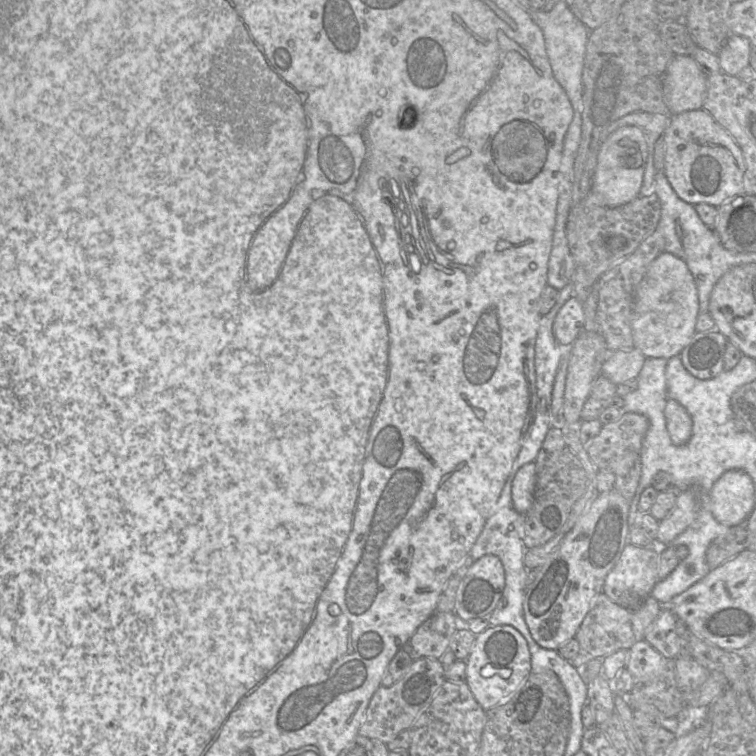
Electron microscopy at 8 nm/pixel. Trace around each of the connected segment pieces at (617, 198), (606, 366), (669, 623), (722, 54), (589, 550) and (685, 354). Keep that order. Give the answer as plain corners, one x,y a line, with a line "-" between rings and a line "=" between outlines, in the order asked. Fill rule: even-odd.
624,126
610,133
603,142
592,178
591,190
609,207
624,205
639,196
648,159
648,146
642,130
=
636,348
611,351
601,368
601,375
617,386
637,379
646,357
=
661,604
661,611
646,630
644,640
666,659
675,660
679,655
677,626
678,619
675,614
=
730,35
717,54
721,71
736,76
749,65
750,50
750,42
746,37
=
616,489
599,493
546,561
538,569
529,570
536,571
536,574
532,583
526,587
523,613
532,638
542,648
557,650
562,644
574,638
594,599
603,593
607,574
615,566
624,547
628,544
629,507
630,502
=
717,330
697,333
681,351
685,369
700,380
716,377
724,371
727,338

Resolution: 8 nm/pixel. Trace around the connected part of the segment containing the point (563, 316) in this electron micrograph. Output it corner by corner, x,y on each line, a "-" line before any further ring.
571,297
553,322
553,335
561,347
571,346
584,327
584,312
580,301

